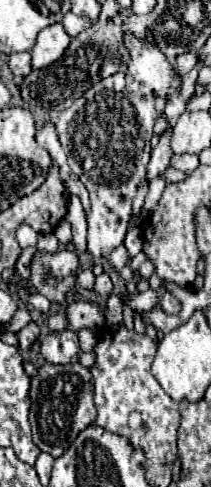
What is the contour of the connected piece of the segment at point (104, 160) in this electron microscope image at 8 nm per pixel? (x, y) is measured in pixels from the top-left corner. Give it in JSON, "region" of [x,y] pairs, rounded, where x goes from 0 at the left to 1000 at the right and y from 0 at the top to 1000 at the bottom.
{"region":[[[569,146],[531,158],[483,162],[474,170],[436,175],[389,203],[351,207],[332,224],[284,228],[265,253],[275,285],[332,326],[322,335],[427,396],[436,433],[417,437],[417,515],[455,532],[502,528],[512,520],[531,520],[531,511],[588,499],[597,466],[626,437],[626,409],[645,400],[664,372],[692,363],[692,339],[711,331],[711,285],[720,285],[720,261],[739,253],[730,203],[720,199],[673,203],[626,191],[597,191],[607,170],[616,158]]]}

